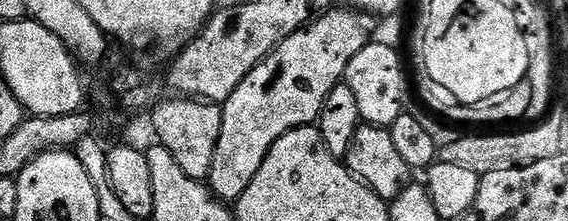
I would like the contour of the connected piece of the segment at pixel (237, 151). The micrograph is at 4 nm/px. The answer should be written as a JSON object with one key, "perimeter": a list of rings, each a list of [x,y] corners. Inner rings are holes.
{"perimeter":[[[322,17],[309,27],[304,27],[299,33],[295,33],[295,37],[291,37],[291,41],[287,41],[287,45],[283,45],[283,49],[279,49],[279,53],[275,53],[275,57],[271,57],[271,61],[267,61],[261,70],[220,108],[221,124],[217,148],[211,153],[209,167],[203,176],[204,192],[216,204],[236,204],[237,198],[247,189],[251,177],[255,177],[274,137],[283,129],[294,127],[296,123],[317,121],[323,112],[327,97],[348,80],[349,70],[361,51],[363,40],[351,28],[329,18]]]}

